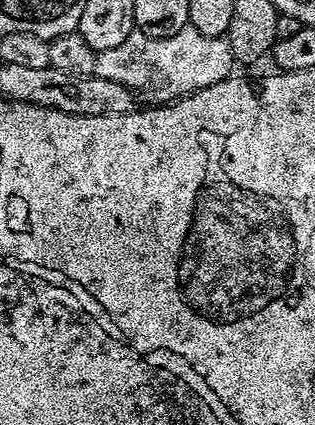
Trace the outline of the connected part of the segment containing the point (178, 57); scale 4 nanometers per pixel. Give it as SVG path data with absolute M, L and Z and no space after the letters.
M135 29L134 33L120 44L120 48L108 48L98 54L96 60L95 75L104 80L114 80L116 84L122 84L124 88L131 90L146 104L169 104L177 102L180 98L186 98L196 90L203 90L212 84L222 82L231 73L232 55L225 38L205 38L200 32L181 30L176 36L168 38L150 38L144 32Z

